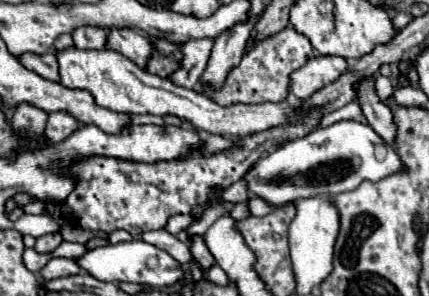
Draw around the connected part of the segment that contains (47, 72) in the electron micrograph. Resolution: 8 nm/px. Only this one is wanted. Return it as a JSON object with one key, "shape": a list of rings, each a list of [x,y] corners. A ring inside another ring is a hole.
{"shape":[[[24,53],[24,57],[18,57],[18,59],[20,59],[20,63],[22,63],[26,69],[36,71],[36,73],[42,75],[44,79],[60,81],[58,69],[56,69],[56,55],[54,55],[54,53],[44,53],[44,55]]]}

